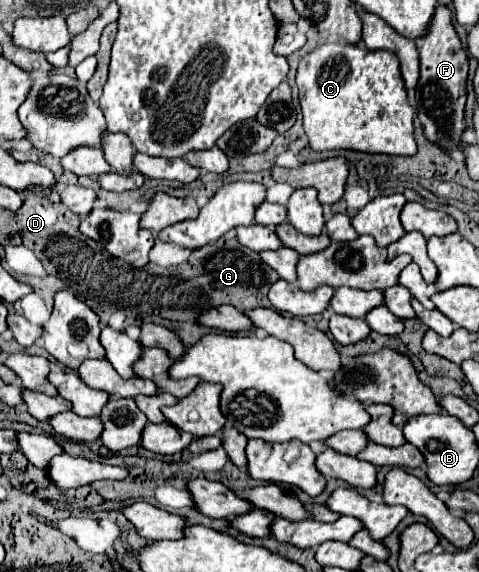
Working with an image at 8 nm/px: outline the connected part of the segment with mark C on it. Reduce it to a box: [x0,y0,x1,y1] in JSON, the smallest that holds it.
[297,40,417,156]

